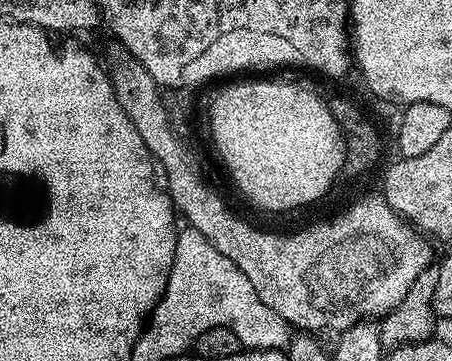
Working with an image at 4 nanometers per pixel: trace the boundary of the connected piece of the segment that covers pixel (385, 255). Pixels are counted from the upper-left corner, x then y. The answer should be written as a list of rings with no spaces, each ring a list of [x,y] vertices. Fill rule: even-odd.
[[[114,45],[110,51],[110,63],[108,62],[108,74],[114,85],[116,101],[120,101],[120,109],[128,113],[128,121],[136,125],[136,133],[140,133],[144,145],[150,151],[155,164],[166,174],[164,187],[174,204],[177,214],[186,218],[189,226],[196,228],[228,261],[232,261],[252,281],[260,301],[268,305],[268,309],[276,309],[284,321],[290,323],[291,328],[302,333],[319,333],[318,331],[334,331],[341,333],[347,331],[352,325],[363,321],[374,321],[386,315],[400,301],[404,301],[404,293],[412,289],[412,281],[420,277],[424,268],[431,266],[430,247],[425,238],[402,216],[391,209],[381,194],[374,193],[367,199],[358,199],[343,215],[330,219],[327,223],[318,223],[315,227],[306,227],[295,235],[277,235],[274,231],[262,232],[260,228],[237,219],[226,208],[226,203],[202,180],[202,171],[190,152],[190,147],[181,139],[179,128],[174,127],[168,119],[167,110],[164,107],[163,92],[157,81],[132,57],[130,52],[121,45]]]

